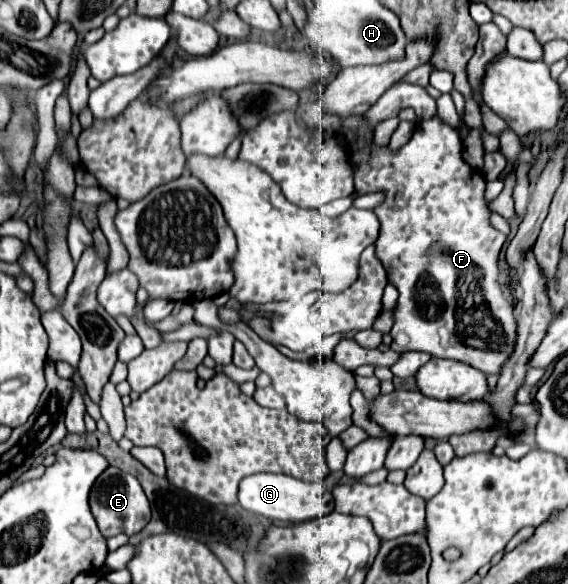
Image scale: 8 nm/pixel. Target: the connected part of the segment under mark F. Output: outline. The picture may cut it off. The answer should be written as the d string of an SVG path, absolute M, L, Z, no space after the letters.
M431 118L431 122L419 124L417 130L413 132L413 138L399 150L391 150L389 146L369 146L365 150L355 150L351 154L351 166L353 166L353 180L355 180L355 192L353 196L365 196L365 194L373 194L373 192L381 192L385 198L379 206L373 208L373 214L377 214L379 222L381 222L381 230L379 230L379 238L375 242L375 254L381 260L381 264L387 270L389 276L389 284L393 284L399 290L399 300L393 308L393 342L391 342L391 350L419 350L419 352L427 352L431 356L437 358L451 358L451 360L459 360L465 362L485 374L499 374L501 366L505 364L505 360L509 358L509 354L513 352L515 346L515 316L513 316L513 306L511 302L505 298L501 284L499 284L499 268L497 268L497 260L501 254L501 248L507 240L507 236L503 236L501 232L497 232L491 222L489 216L491 212L487 210L487 202L485 202L485 178L477 172L477 178L473 178L473 168L461 158L461 136L455 128L443 124L439 118Z

